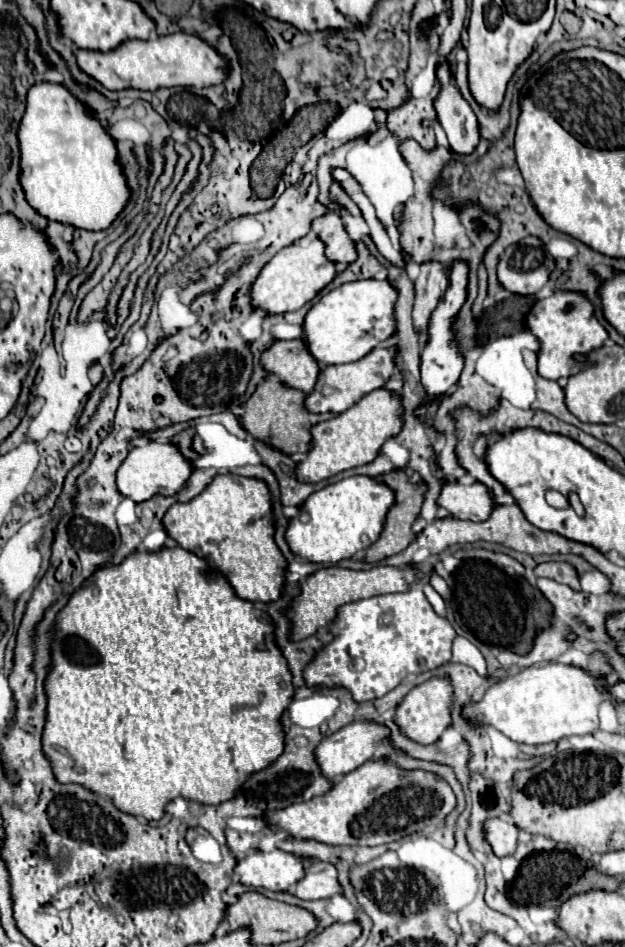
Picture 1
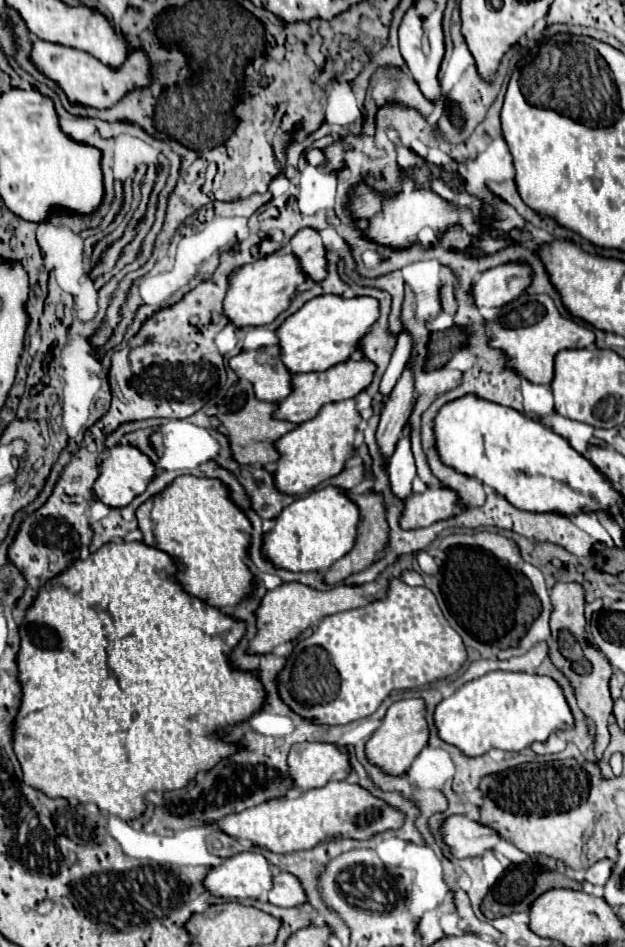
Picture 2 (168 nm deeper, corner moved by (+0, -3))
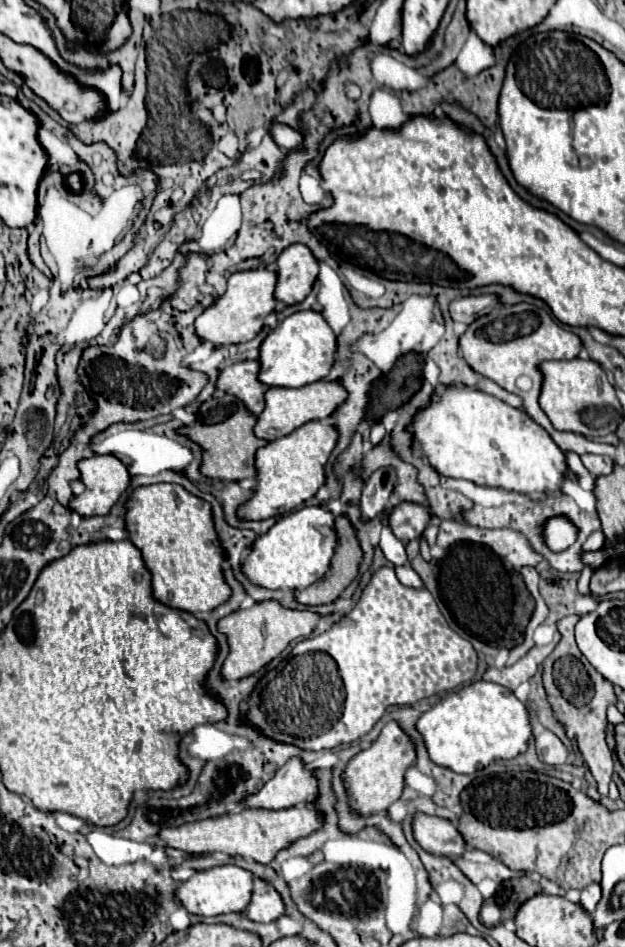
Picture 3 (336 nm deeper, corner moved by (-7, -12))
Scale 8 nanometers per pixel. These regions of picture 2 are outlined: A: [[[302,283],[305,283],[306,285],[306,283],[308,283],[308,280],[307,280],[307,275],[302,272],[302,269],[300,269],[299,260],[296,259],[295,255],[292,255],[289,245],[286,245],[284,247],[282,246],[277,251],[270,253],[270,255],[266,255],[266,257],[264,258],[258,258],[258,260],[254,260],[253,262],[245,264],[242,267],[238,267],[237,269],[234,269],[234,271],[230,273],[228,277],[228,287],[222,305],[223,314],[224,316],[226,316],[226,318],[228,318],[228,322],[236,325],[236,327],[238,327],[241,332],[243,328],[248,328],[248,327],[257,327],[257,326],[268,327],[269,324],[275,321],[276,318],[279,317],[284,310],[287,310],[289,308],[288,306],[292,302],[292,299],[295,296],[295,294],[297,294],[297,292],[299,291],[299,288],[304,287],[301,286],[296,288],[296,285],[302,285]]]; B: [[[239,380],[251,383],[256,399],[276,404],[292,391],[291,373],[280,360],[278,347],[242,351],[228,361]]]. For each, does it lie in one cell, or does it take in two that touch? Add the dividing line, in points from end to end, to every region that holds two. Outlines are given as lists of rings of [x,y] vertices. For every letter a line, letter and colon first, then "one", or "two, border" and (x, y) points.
A: one
B: one

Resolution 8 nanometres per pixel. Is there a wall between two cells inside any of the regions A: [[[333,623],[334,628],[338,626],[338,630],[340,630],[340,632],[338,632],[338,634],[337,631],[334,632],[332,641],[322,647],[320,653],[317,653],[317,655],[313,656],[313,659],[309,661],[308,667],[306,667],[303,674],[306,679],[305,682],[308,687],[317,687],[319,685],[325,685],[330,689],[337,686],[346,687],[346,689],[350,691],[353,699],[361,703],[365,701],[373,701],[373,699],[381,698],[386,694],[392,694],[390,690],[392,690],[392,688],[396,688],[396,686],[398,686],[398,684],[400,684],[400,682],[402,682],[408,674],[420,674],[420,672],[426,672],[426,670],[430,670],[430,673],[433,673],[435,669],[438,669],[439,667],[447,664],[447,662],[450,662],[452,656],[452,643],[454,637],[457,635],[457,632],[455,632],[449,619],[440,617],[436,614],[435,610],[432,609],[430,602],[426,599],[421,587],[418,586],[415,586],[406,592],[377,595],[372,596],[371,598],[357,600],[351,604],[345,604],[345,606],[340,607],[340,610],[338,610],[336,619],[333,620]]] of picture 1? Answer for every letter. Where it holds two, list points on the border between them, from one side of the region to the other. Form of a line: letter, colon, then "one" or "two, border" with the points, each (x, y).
A: one

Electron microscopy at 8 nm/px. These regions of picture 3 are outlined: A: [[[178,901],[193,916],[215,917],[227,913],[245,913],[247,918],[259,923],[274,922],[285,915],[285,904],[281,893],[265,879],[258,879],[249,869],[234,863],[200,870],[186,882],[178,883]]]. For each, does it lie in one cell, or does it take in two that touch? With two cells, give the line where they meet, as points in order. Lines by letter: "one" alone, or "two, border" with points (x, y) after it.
A: two, border (257, 878), (254, 881), (250, 902), (244, 909), (244, 912)

